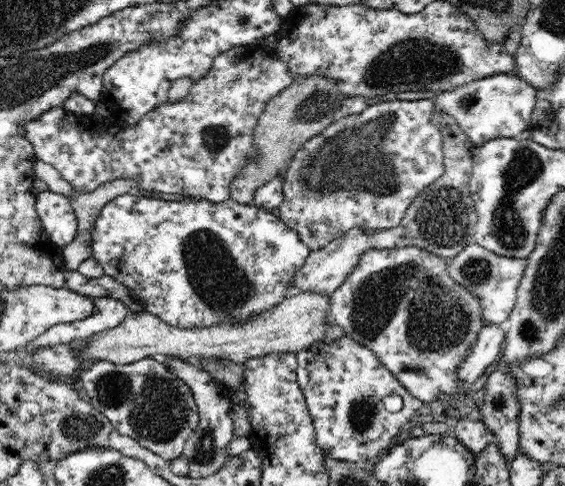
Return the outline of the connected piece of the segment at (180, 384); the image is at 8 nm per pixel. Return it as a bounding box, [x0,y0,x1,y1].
[81,358,200,460]

